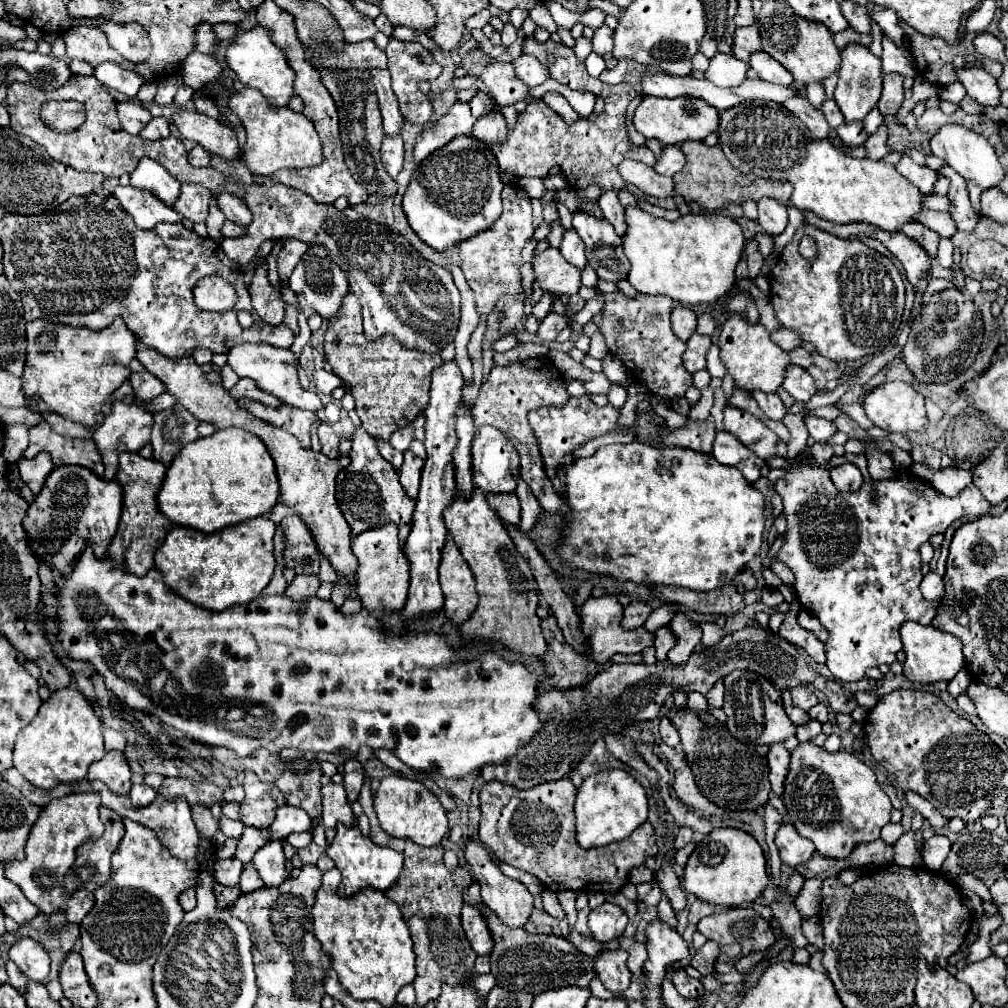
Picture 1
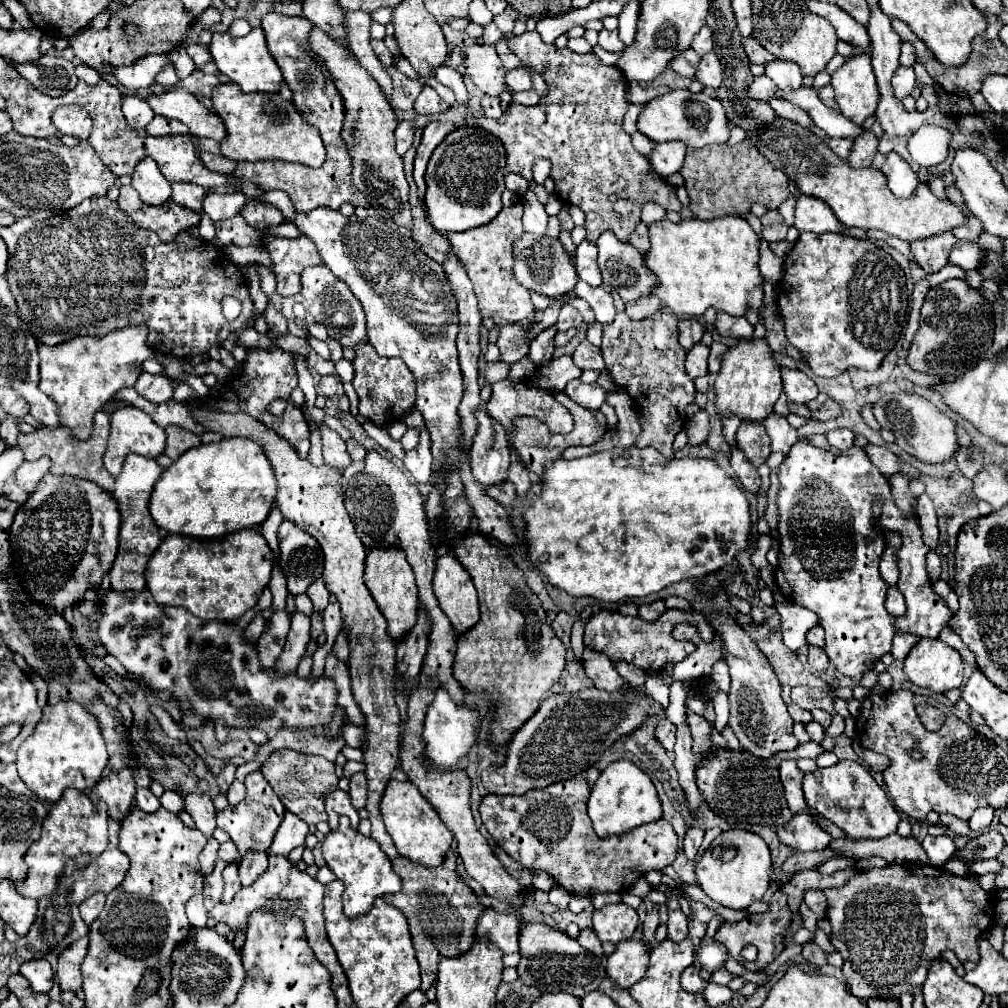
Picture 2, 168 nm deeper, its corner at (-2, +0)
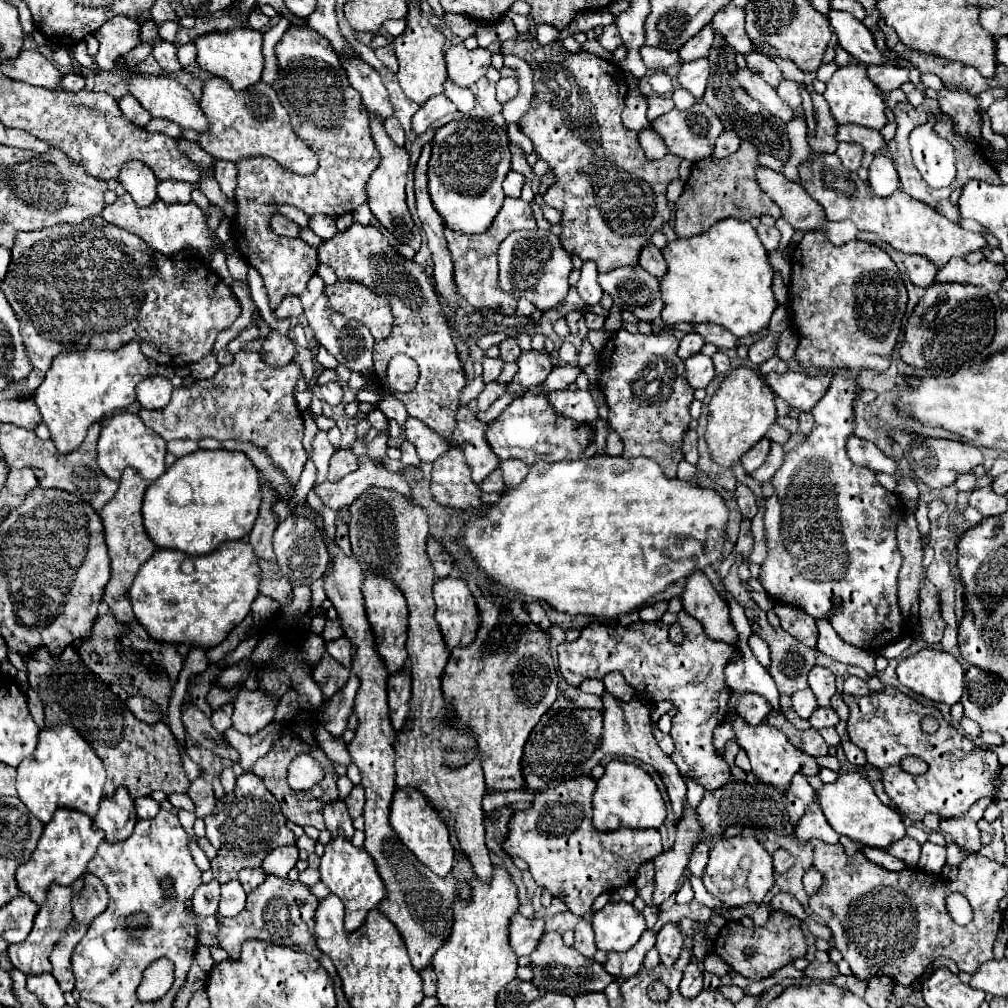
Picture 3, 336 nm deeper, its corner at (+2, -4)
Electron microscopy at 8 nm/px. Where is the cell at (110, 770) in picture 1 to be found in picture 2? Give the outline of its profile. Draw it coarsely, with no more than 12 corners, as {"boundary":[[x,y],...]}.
{"boundary":[[127,766],[101,780],[87,794],[105,800],[109,818],[123,820],[135,796]]}

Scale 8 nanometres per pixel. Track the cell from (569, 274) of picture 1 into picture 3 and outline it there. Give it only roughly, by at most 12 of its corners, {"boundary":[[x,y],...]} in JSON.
{"boundary":[[553,232],[499,246],[499,288],[541,312],[569,292],[573,264]]}

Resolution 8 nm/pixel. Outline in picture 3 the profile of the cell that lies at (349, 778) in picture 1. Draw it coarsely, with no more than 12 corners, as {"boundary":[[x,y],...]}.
{"boundary":[[355,786],[345,798],[351,818],[363,814],[363,786]]}

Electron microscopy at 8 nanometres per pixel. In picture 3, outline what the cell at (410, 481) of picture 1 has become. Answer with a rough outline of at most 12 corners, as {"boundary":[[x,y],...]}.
{"boundary":[[407,418],[405,436],[423,464],[435,462],[449,442],[417,418]]}

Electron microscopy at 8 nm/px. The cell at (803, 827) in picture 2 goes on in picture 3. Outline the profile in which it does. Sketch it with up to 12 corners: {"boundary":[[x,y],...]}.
{"boundary":[[813,800],[795,828],[799,842],[811,838],[829,844],[839,842],[839,834],[827,822]]}

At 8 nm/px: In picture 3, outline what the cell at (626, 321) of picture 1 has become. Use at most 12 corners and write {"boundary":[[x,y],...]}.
{"boundary":[[619,330],[599,386],[625,458],[675,478],[693,388],[669,332]]}

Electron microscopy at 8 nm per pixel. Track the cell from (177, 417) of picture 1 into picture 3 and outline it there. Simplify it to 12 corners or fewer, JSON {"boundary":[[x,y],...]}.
{"boundary":[[171,440],[167,450],[177,458],[195,452],[193,440]]}

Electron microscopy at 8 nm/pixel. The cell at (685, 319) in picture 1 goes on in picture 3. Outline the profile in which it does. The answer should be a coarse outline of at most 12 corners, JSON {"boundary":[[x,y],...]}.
{"boundary":[[689,332],[679,342],[677,356],[687,360],[699,354],[703,336]]}

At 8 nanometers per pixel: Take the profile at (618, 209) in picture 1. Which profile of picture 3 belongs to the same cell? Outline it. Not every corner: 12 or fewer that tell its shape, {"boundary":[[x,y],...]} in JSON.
{"boundary":[[649,244],[641,252],[641,268],[661,280],[667,274],[663,254]]}

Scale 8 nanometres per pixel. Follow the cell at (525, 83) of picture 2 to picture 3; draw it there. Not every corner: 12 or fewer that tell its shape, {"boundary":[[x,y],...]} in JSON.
{"boundary":[[517,78],[497,82],[497,102],[509,102],[519,90]]}

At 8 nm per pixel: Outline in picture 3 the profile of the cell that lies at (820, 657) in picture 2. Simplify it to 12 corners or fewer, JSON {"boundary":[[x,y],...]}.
{"boundary":[[821,666],[809,672],[809,686],[819,706],[831,706],[835,676]]}

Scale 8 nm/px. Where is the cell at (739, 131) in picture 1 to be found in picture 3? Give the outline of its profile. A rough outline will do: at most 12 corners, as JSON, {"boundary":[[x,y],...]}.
{"boundary":[[837,154],[799,164],[827,220],[851,220],[943,268],[981,252],[963,230],[901,190],[873,196]]}

